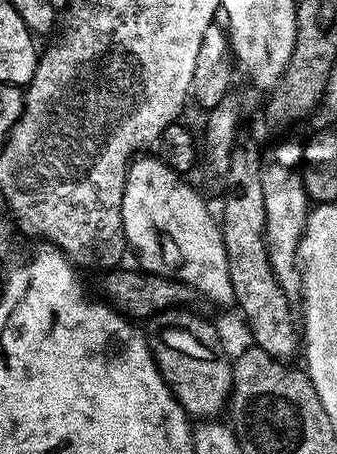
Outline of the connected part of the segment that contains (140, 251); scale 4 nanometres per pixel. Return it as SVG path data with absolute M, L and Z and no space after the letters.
M139 155L132 160L127 167L127 182L121 199L126 244L135 248L138 264L146 272L191 285L200 298L208 297L215 305L234 306L233 279L229 279L229 259L225 255L220 222L187 180L158 156Z

